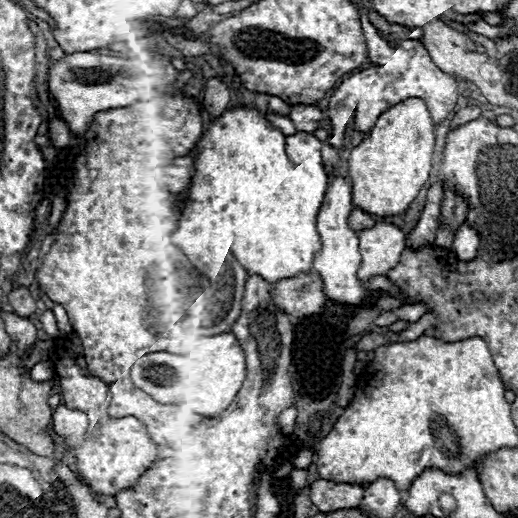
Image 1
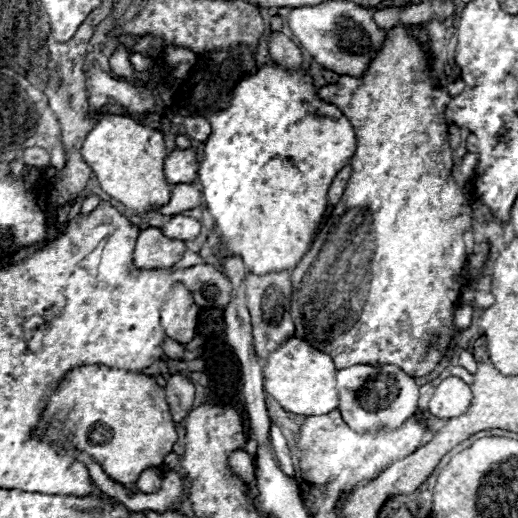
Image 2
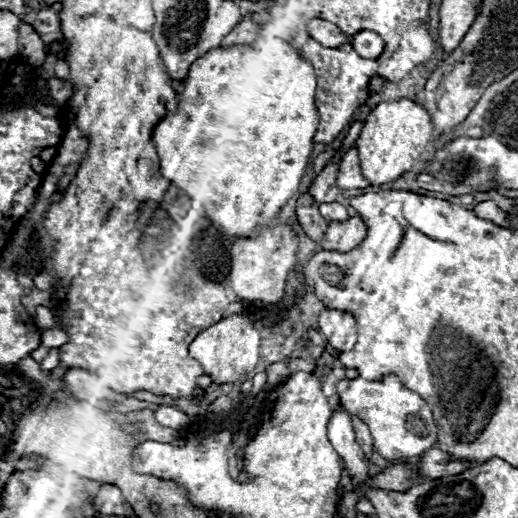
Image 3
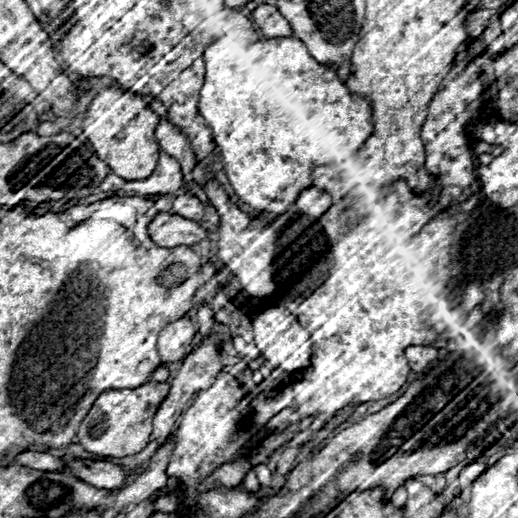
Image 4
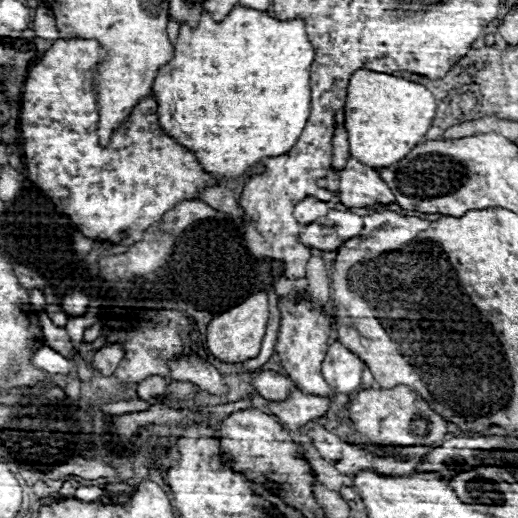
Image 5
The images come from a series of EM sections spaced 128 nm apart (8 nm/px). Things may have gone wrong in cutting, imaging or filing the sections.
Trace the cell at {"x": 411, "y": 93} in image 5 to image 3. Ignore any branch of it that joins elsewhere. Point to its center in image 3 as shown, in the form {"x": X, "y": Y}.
{"x": 395, "y": 133}

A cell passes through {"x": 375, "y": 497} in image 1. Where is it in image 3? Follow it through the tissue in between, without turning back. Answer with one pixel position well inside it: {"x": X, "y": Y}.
{"x": 362, "y": 433}

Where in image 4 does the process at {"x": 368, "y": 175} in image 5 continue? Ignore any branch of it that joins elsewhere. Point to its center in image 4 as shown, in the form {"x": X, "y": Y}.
{"x": 166, "y": 178}

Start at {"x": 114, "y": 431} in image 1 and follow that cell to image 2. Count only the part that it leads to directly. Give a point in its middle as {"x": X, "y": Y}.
{"x": 451, "y": 398}

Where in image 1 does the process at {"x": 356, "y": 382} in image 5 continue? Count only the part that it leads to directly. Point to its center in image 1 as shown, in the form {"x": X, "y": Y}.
{"x": 338, "y": 262}

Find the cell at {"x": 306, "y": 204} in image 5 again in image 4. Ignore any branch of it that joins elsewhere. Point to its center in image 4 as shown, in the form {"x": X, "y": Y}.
{"x": 188, "y": 207}

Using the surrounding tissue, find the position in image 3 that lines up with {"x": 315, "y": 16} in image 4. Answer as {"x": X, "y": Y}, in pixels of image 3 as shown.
{"x": 204, "y": 17}

